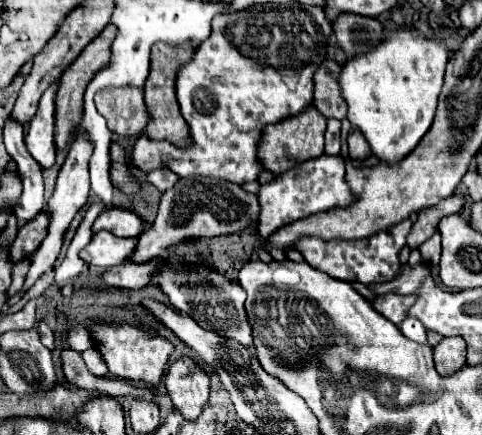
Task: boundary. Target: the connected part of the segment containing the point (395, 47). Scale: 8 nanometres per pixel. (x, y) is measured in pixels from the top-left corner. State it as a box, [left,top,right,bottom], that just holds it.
[339,29,451,163]

